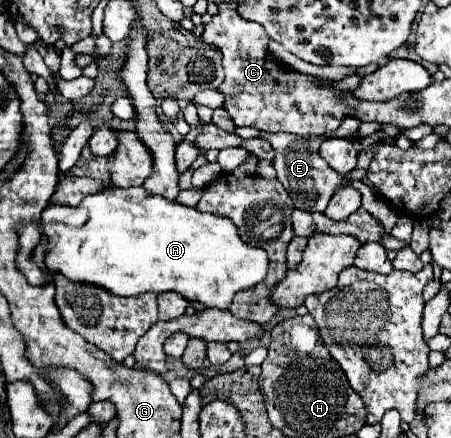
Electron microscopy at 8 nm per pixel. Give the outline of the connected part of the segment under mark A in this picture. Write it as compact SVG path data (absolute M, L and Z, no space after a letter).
M107 187L103 193L85 197L77 207L51 205L43 211L41 225L29 225L19 229L19 265L25 273L27 281L33 285L43 285L43 273L29 259L33 247L39 243L41 235L47 235L47 257L45 265L49 273L65 273L71 281L97 283L107 291L113 291L121 297L141 295L147 291L165 293L175 291L183 295L187 301L199 301L205 307L229 309L233 297L261 283L267 275L269 259L261 247L253 247L239 237L235 223L227 217L219 217L213 213L201 213L195 207L181 205L177 201L169 201L159 195L149 195L143 187Z

